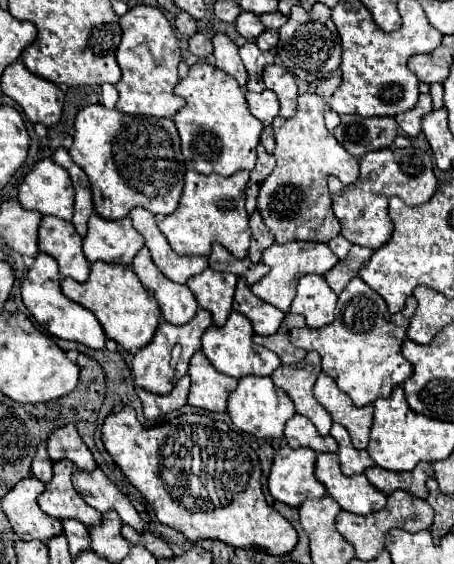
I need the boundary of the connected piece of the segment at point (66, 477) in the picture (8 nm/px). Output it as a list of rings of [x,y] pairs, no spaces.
[[[64,458],[54,462],[54,476],[48,482],[46,490],[38,496],[38,504],[46,514],[58,520],[76,518],[86,526],[94,526],[96,522],[100,522],[102,514],[92,506],[88,506],[82,500],[82,496],[74,490],[72,472],[74,464],[70,460]]]

